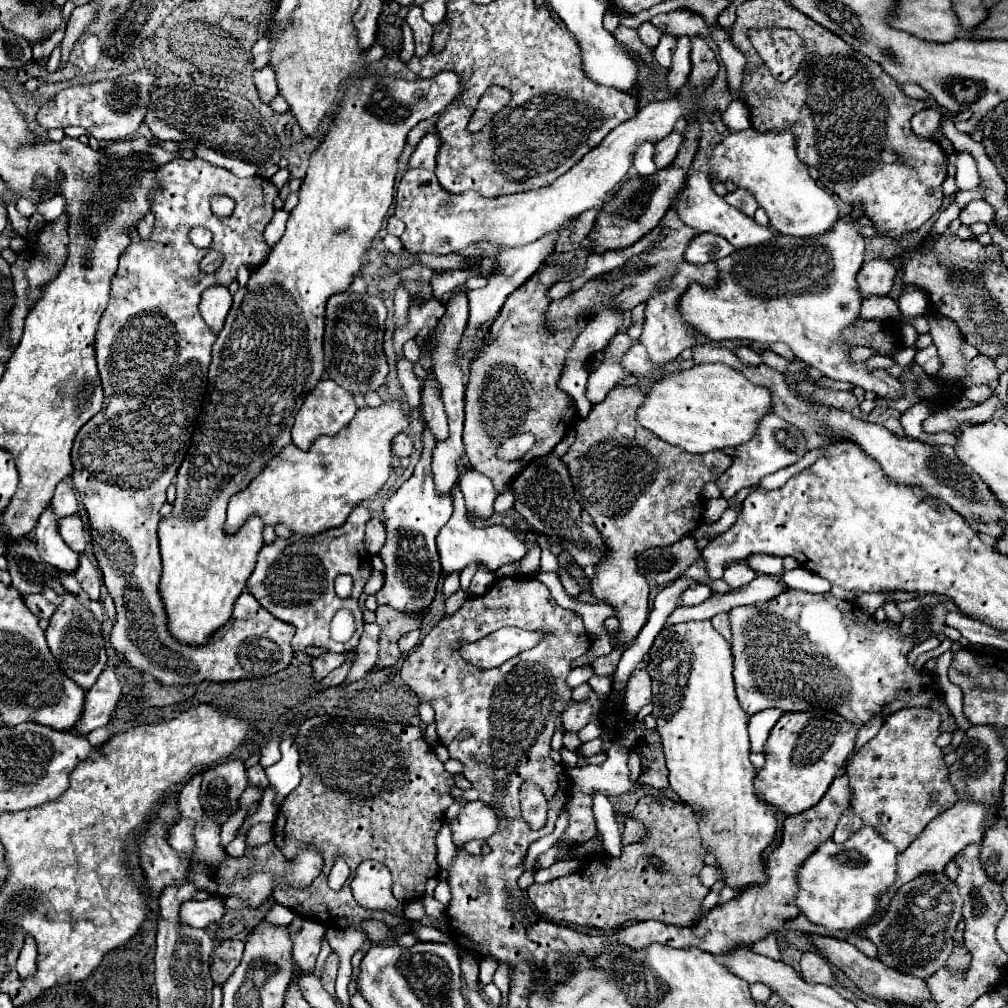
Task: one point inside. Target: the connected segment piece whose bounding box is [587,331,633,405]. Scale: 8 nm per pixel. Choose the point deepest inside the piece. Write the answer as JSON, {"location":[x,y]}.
{"location":[610,373]}

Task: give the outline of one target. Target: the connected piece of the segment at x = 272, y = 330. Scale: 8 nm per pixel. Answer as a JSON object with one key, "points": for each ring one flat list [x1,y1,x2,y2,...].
{"points":[[443,71,431,79,419,79,419,81,403,81,403,79,393,79,393,77,363,77,359,81,355,81,353,85,347,87,345,97,341,101,341,107,329,127,329,131,325,133,323,145,311,155,309,159,309,171,307,177,303,179,303,185,299,189,299,203,297,207,291,211,291,217,287,221,287,229,285,235,279,239,279,243,273,245,273,251,269,253,267,261,255,269,249,277,247,287,239,289,233,295,233,305,231,311,227,315,225,327,223,331,217,335,217,341,213,345,213,361,209,367,209,389,207,389,207,399,205,399,205,411,201,411,195,433,193,433,193,441,191,447,187,451,187,457,183,461,183,465,177,471,175,477,175,487,177,487,177,501,173,505,173,511,169,517,165,517,159,523,159,545,161,545,161,559,163,559,163,577,161,577,161,597,165,601,165,611,169,617,169,629,171,633,189,645,203,645,207,643,209,635,219,629,221,625,225,625,231,617,233,611,233,603,239,597,239,593,245,589,245,583,249,579,249,575,253,573,255,561,257,561,257,553,263,547,263,519,261,517,249,517,249,521,245,525,241,525,241,529,237,533,225,533,223,525,225,525,225,509,227,509,227,501,231,495,243,491,251,479,255,475,259,475,263,471,263,467,269,463,269,459,279,453,285,445,291,443,291,427,295,421,297,411,301,409,305,397,311,393,311,389,317,385,317,381,321,379,325,367,323,367,323,333,325,333,325,307,327,307,327,299,335,293,343,293,349,289,353,277,363,269,363,261,367,251,373,247,373,239,377,237,377,233,381,231,383,223,387,221,387,209,393,203,393,185,395,185,395,173,397,173,397,157,403,151,407,133,423,119,429,119,431,115,443,111,455,97,457,93,461,93,461,77,455,71]]}

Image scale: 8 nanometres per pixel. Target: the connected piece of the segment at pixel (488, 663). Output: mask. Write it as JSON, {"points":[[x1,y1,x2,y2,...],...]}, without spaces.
{"points":[[501,627,487,637,463,643,459,653,471,665,479,669,493,669,503,665,507,659,535,647,545,637,545,631,527,631,519,627]]}

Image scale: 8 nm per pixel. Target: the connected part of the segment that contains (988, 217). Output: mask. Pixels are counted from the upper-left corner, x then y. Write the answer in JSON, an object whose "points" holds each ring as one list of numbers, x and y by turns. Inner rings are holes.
{"points":[[979,199,979,201,971,201,971,203,961,211,959,219,961,219,961,223,965,223,965,225,973,225,973,223,977,223,977,221,985,221,987,225,993,225,995,215,993,215,993,207,991,207,987,201]]}

